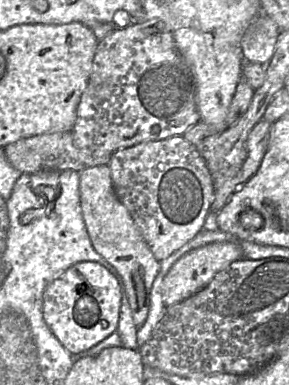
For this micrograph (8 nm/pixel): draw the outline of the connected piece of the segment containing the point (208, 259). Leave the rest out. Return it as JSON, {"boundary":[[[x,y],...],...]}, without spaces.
{"boundary":[[[240,242],[211,243],[185,254],[172,266],[164,278],[165,309],[193,296],[206,287],[218,272],[242,258],[244,255]]]}

